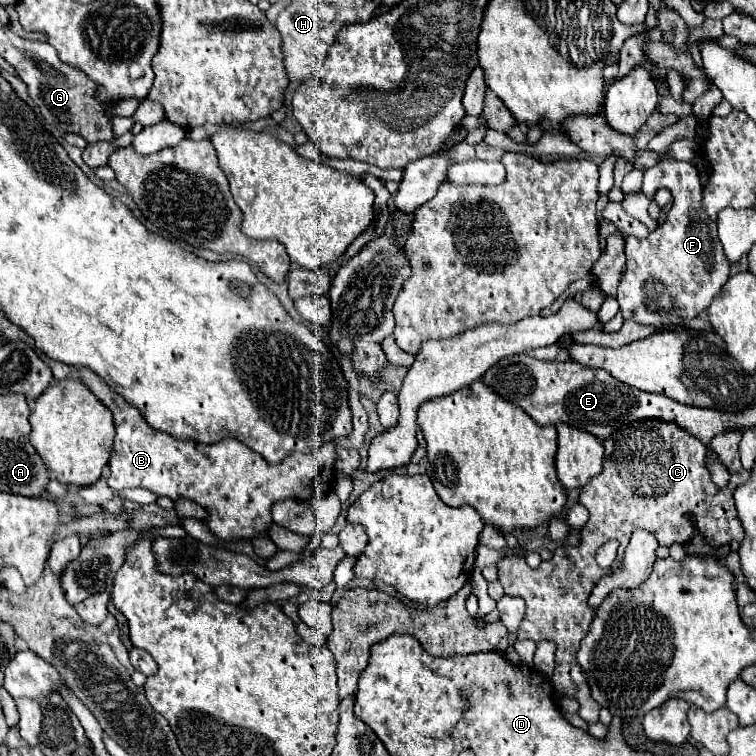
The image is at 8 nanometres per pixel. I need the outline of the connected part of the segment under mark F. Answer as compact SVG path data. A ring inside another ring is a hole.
M667 159L653 169L647 169L643 177L643 193L649 195L659 187L671 191L673 205L667 213L665 223L659 225L645 239L635 239L635 237L625 239L627 263L617 287L617 301L621 305L621 313L625 319L631 319L641 325L657 325L663 329L673 329L681 325L681 319L693 319L701 311L707 311L711 299L715 299L715 295L727 281L731 265L727 263L727 259L723 259L723 245L717 239L717 223L711 221L703 209L703 197L701 197L703 185L697 167L687 161Z

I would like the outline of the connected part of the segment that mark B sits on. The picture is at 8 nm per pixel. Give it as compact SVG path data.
M79 367L81 383L113 413L115 439L113 455L109 461L111 477L107 479L113 491L125 487L143 487L155 495L167 495L169 499L189 499L201 505L207 513L203 523L221 541L241 541L265 533L273 523L271 505L279 499L323 497L335 483L335 447L337 443L323 445L317 453L291 453L279 465L269 465L261 455L251 451L237 439L221 439L215 445L203 445L191 441L179 441L173 435L153 429L141 411L129 405L121 395L111 391L99 375L87 367Z

